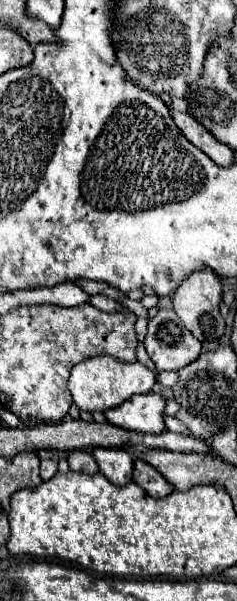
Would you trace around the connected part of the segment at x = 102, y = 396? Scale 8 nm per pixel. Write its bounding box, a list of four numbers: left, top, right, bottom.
[69,355,155,413]

